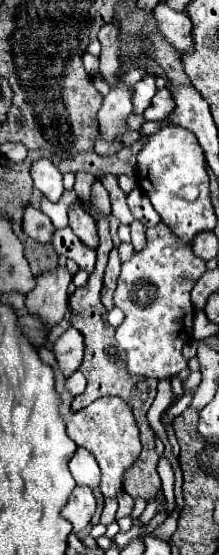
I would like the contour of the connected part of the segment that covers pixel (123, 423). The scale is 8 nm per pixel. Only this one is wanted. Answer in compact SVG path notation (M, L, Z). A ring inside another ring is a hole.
M39 346L37 354L43 360L43 364L51 366L53 372L55 372L55 390L59 390L59 396L61 396L61 402L63 402L63 406L59 408L59 412L63 414L63 422L67 426L67 436L71 436L77 446L87 448L95 456L95 460L97 460L97 464L101 468L101 492L103 492L105 498L115 498L117 492L123 488L123 484L121 484L123 472L141 454L139 428L135 424L135 418L133 418L133 412L131 412L129 404L123 402L121 398L99 398L93 404L89 404L87 408L83 408L79 412L71 412L69 406L71 406L73 394L69 394L65 390L65 378L59 372L55 356L45 346Z

